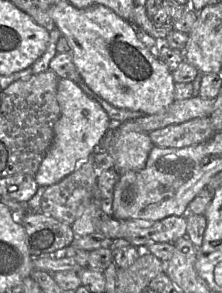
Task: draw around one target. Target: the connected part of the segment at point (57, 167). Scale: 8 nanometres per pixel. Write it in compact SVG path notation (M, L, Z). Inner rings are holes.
M59 78L56 97L60 116L54 125L53 142L34 176L37 184L42 187L56 184L74 172L77 166L93 153L110 129L111 123L102 106L69 79Z

